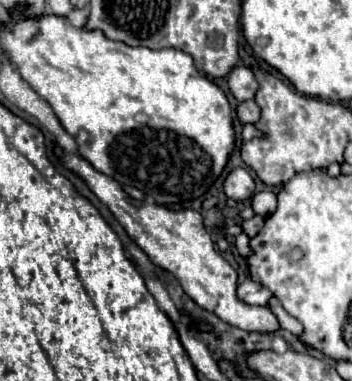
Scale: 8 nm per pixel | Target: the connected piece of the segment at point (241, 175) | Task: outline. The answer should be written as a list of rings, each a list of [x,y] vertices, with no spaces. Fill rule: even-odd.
[[[233,168],[223,180],[223,192],[233,200],[249,200],[255,194],[255,182],[245,168]]]

